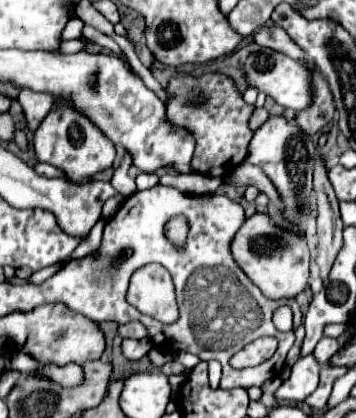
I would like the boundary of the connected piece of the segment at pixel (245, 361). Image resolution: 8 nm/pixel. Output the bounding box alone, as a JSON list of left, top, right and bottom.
[230,350,264,368]

